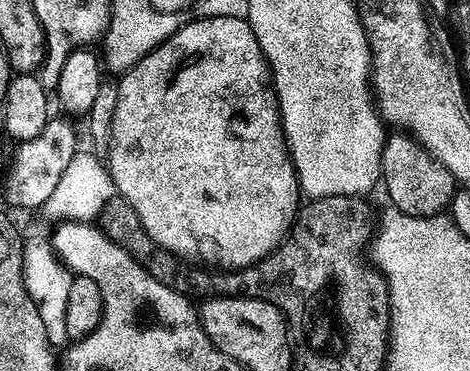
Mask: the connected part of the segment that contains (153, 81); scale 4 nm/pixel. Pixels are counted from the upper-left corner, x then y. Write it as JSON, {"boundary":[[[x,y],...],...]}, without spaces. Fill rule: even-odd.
{"boundary":[[[209,17],[194,19],[186,23],[177,33],[170,35],[157,49],[153,49],[133,69],[122,72],[117,83],[117,109],[113,109],[111,118],[111,142],[107,145],[105,166],[111,173],[118,198],[133,205],[133,213],[141,217],[145,233],[165,251],[172,251],[184,261],[195,265],[206,265],[211,269],[238,269],[251,267],[264,259],[268,252],[281,243],[290,230],[290,223],[301,206],[299,179],[295,176],[287,154],[287,145],[283,141],[283,126],[279,124],[279,107],[275,104],[275,92],[269,86],[267,63],[261,49],[253,37],[253,29],[246,18]]]}

